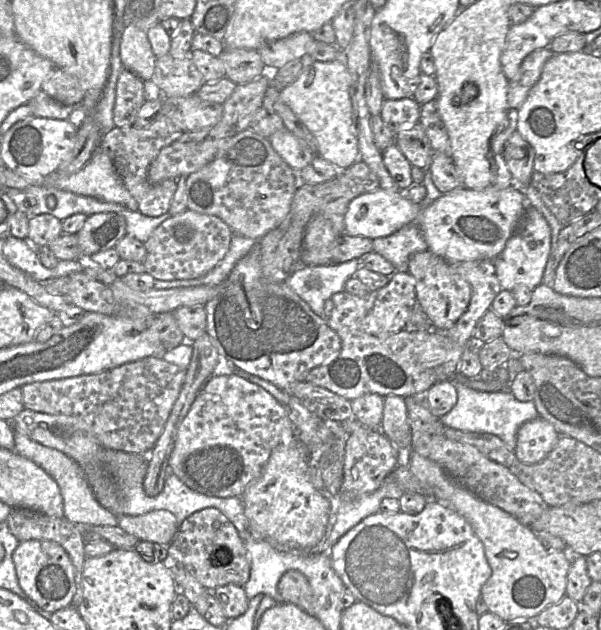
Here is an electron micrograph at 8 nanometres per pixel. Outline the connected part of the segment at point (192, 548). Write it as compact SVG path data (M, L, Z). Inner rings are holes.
M204 508L185 518L167 546L166 562L178 562L192 572L207 590L234 584L243 587L250 575L250 559L245 542L233 523L217 508Z

